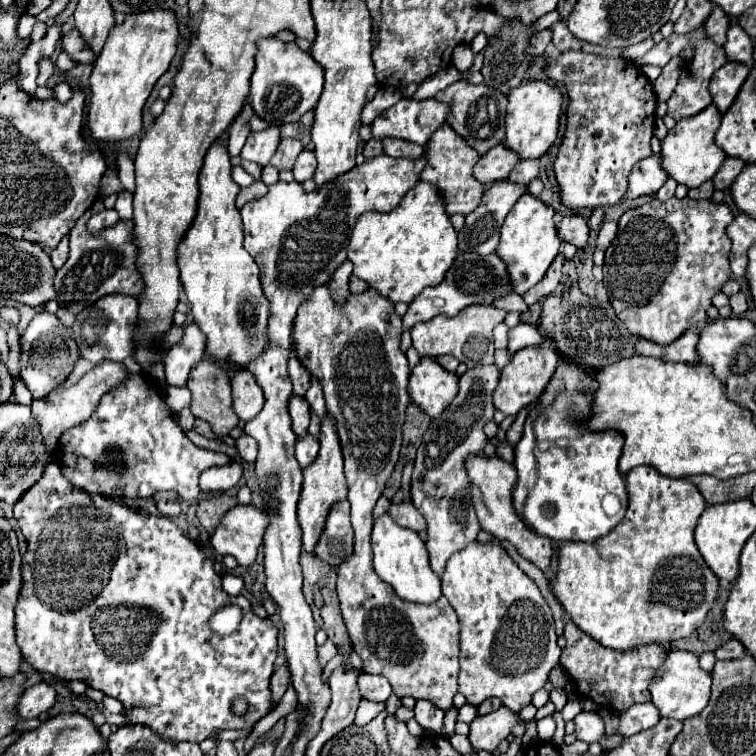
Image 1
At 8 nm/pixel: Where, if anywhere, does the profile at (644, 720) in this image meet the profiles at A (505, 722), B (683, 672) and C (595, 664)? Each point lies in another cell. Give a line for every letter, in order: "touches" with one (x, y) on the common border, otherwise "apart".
A: apart
B: touches (656, 708)
C: touches (634, 704)

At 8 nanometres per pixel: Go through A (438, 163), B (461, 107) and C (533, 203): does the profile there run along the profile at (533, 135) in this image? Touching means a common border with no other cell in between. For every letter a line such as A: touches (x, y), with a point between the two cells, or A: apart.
A: apart
B: touches (504, 118)
C: apart

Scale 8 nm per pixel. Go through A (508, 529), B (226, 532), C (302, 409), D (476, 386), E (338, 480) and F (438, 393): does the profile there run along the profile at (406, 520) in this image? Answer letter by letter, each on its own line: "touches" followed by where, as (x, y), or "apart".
A: apart
B: apart
C: apart
D: touches (420, 513)
E: apart
F: apart

